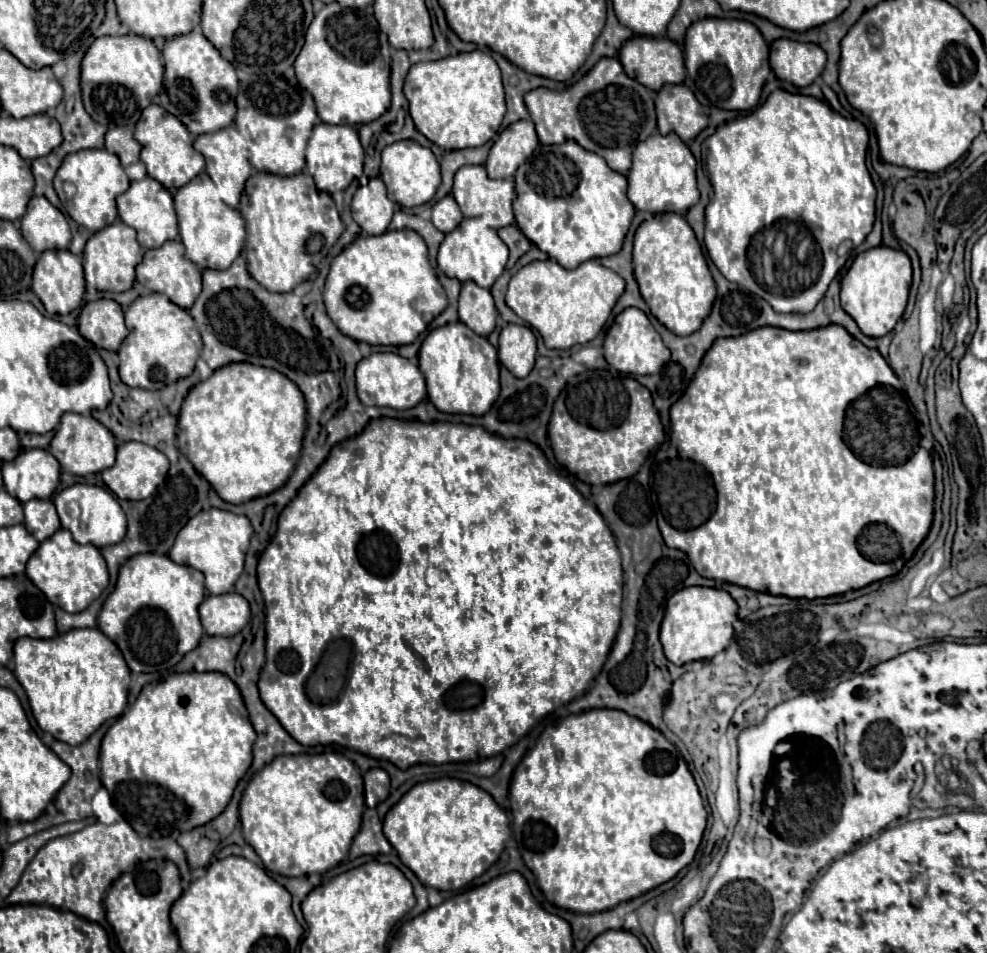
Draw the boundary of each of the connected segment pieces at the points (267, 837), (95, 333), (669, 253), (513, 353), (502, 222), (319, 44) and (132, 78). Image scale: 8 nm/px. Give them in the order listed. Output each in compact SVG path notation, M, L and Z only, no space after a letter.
M336 752L276 756L270 764L266 764L260 772L254 774L248 788L244 790L240 804L244 840L256 850L256 854L270 872L282 876L304 876L314 872L322 874L334 868L348 854L352 838L360 828L362 812L364 812L362 774L346 756Z
M108 298L88 302L78 318L80 334L96 348L118 350L122 338L128 334L122 308Z
M674 212L656 214L638 226L634 234L634 276L650 312L678 336L696 332L716 298L716 286L694 230L684 216Z
M506 324L500 332L498 358L514 376L528 376L536 360L536 336L528 326Z
M462 166L454 176L454 190L452 196L456 198L462 214L466 218L480 216L486 220L486 224L494 230L514 224L514 212L512 212L512 200L514 200L514 180L492 180L486 174L484 166Z
M326 4L306 30L306 42L294 62L296 78L316 102L326 124L364 124L390 106L390 44L378 28L372 6L354 10Z
M124 34L124 36L102 36L92 42L86 50L80 66L82 100L90 118L106 128L112 126L134 126L142 110L162 88L162 60L160 50L146 36Z

